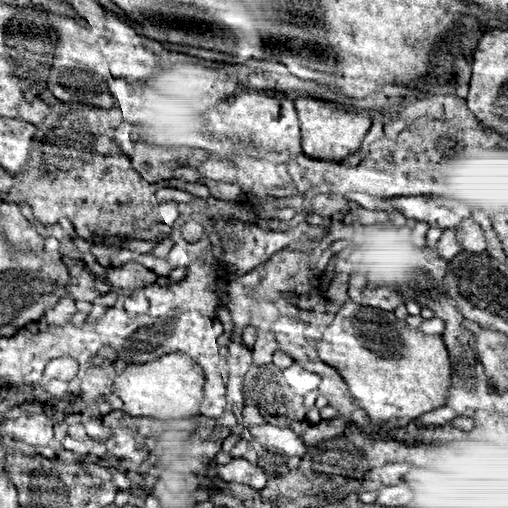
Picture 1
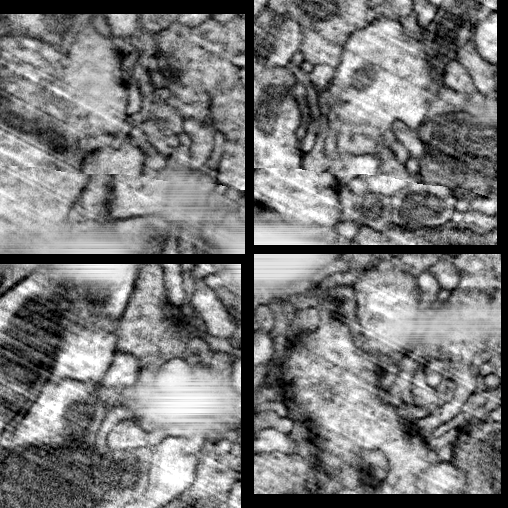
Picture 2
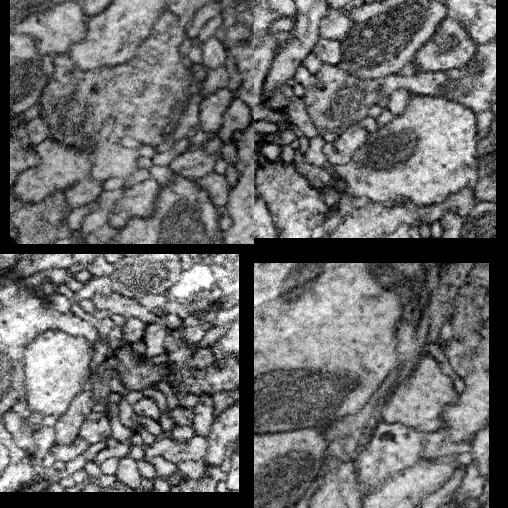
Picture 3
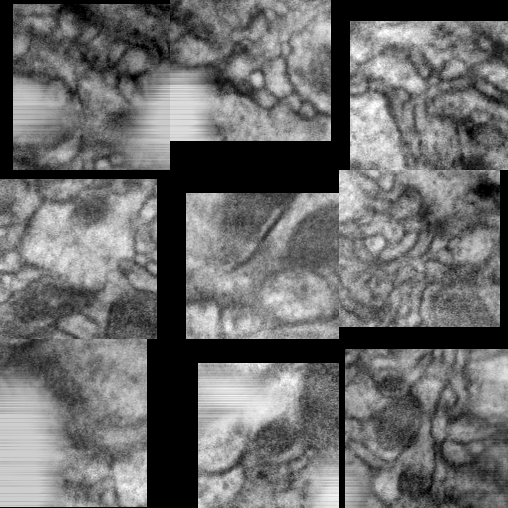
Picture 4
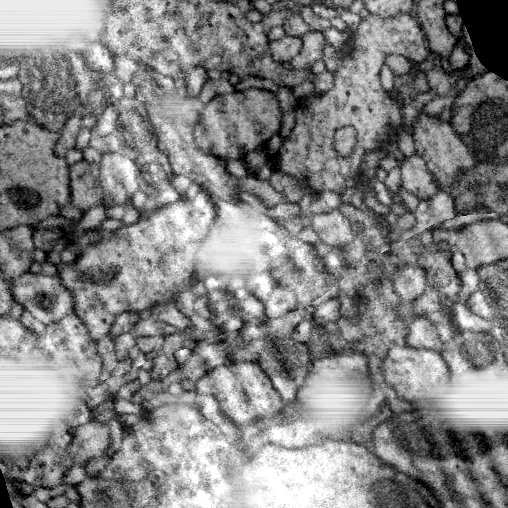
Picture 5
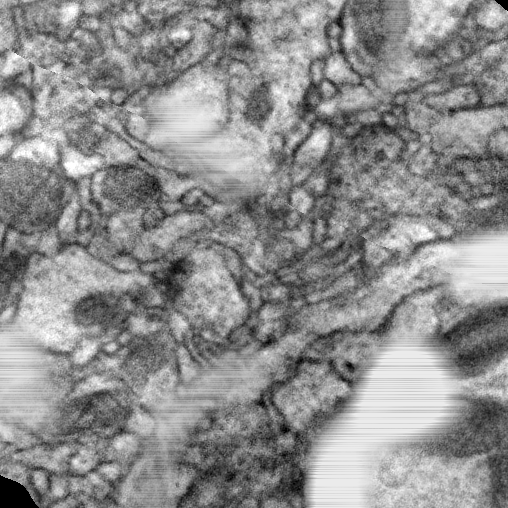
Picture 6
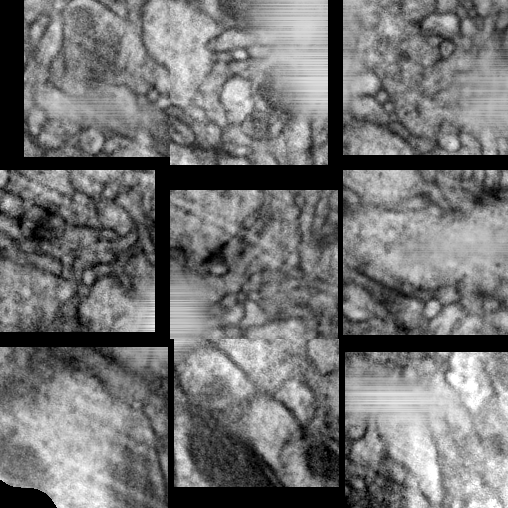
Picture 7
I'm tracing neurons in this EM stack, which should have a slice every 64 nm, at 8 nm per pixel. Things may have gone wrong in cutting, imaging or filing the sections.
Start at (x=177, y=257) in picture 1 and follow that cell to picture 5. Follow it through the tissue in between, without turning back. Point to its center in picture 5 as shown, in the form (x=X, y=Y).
(x=282, y=301)

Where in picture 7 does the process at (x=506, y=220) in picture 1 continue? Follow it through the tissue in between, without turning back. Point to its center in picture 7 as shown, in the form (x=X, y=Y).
(x=35, y=119)

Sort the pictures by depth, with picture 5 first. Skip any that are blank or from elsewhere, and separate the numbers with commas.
5, 2, 7, 4, 6, 3, 1

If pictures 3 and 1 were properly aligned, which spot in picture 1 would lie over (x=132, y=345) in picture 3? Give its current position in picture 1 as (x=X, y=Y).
(x=219, y=451)

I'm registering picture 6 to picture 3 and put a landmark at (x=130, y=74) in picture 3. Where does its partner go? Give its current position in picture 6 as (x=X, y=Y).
(x=387, y=198)

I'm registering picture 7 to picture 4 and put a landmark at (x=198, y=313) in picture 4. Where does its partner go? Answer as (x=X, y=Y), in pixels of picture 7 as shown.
(x=130, y=351)

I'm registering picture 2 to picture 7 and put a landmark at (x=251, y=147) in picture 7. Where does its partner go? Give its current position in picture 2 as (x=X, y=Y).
(x=354, y=212)

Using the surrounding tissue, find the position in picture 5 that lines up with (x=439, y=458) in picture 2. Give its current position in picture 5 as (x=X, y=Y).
(x=362, y=14)

